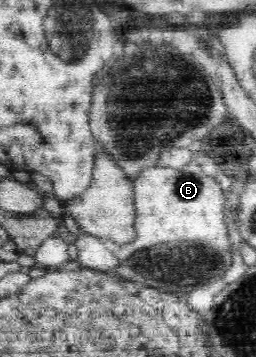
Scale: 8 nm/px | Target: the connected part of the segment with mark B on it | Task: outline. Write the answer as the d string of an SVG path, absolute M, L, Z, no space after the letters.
M191 161L183 168L171 168L170 165L156 165L143 169L132 180L136 221L136 237L126 246L118 246L115 256L119 264L113 270L107 270L116 278L139 282L149 288L159 288L177 294L177 290L191 290L193 284L209 283L224 276L231 266L232 245L227 238L227 225L223 219L226 192L217 183L214 176L205 172L199 162Z

